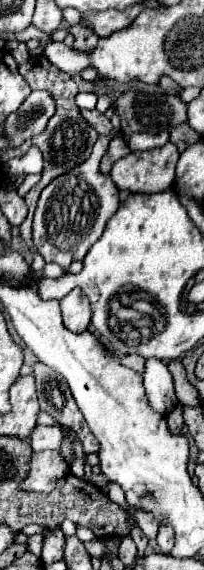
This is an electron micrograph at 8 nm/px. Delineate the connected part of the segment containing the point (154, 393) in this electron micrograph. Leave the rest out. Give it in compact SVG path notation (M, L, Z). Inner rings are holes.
M146 360L144 388L150 408L162 416L168 416L178 404L172 374L168 372L166 364L160 360Z

